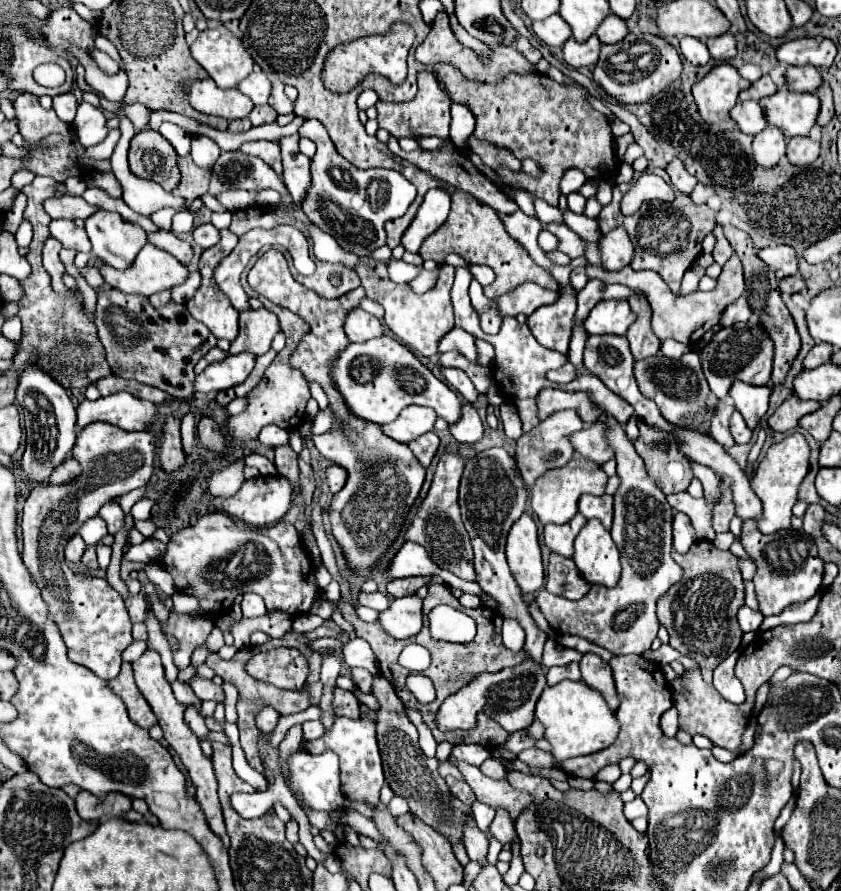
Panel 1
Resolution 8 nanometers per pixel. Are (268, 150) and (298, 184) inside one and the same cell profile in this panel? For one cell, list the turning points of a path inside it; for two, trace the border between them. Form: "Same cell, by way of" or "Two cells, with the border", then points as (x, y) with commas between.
Two cells, with the border (277, 141), (281, 149), (281, 158), (283, 165), (283, 173), (281, 176)

